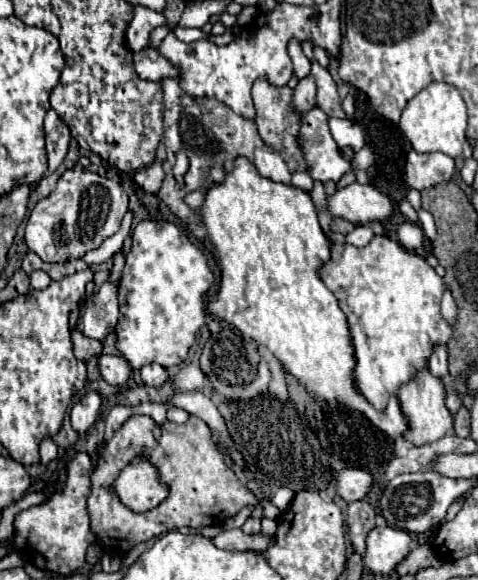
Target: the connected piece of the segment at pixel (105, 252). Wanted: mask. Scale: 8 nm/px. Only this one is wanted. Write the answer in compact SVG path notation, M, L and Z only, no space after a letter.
M127 212L127 216L123 218L123 222L121 222L121 228L119 228L119 232L115 234L115 236L111 236L111 238L107 238L99 248L95 248L95 252L87 252L87 256L83 256L85 258L85 264L89 264L89 266L95 266L95 264L103 264L103 262L107 262L107 260L111 260L113 258L113 254L121 248L121 244L123 244L123 240L125 240L125 236L129 234L129 230L131 230L131 212Z

